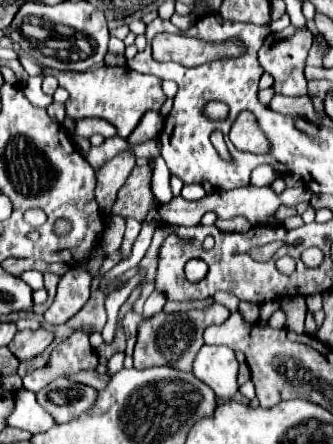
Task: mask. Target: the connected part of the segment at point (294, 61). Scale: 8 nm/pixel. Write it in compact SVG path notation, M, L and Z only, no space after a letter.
M293 30L289 36L273 36L271 46L261 46L259 62L265 72L275 78L273 90L283 96L307 96L307 80L303 76L305 58L313 36L309 30Z

